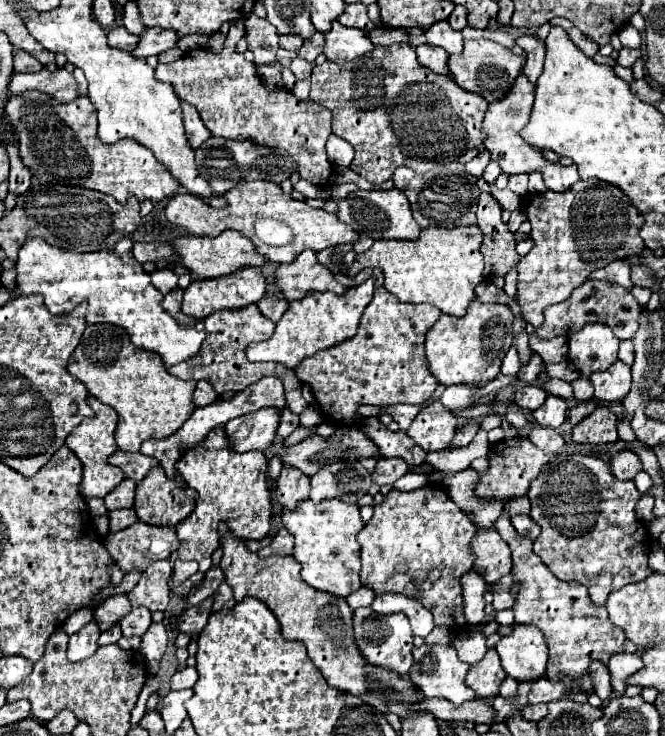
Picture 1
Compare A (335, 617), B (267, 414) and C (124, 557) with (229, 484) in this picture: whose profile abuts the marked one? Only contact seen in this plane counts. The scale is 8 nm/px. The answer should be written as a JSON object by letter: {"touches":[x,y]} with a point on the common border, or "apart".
{"A":{"touches":[230,531]},"B":{"touches":[232,447]},"C":{"touches":[178,542]}}

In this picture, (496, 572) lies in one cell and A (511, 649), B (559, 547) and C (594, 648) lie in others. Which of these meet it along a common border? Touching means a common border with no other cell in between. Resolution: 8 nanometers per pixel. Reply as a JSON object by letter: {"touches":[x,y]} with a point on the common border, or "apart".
{"A":"apart","B":"apart","C":{"touches":[507,544]}}

